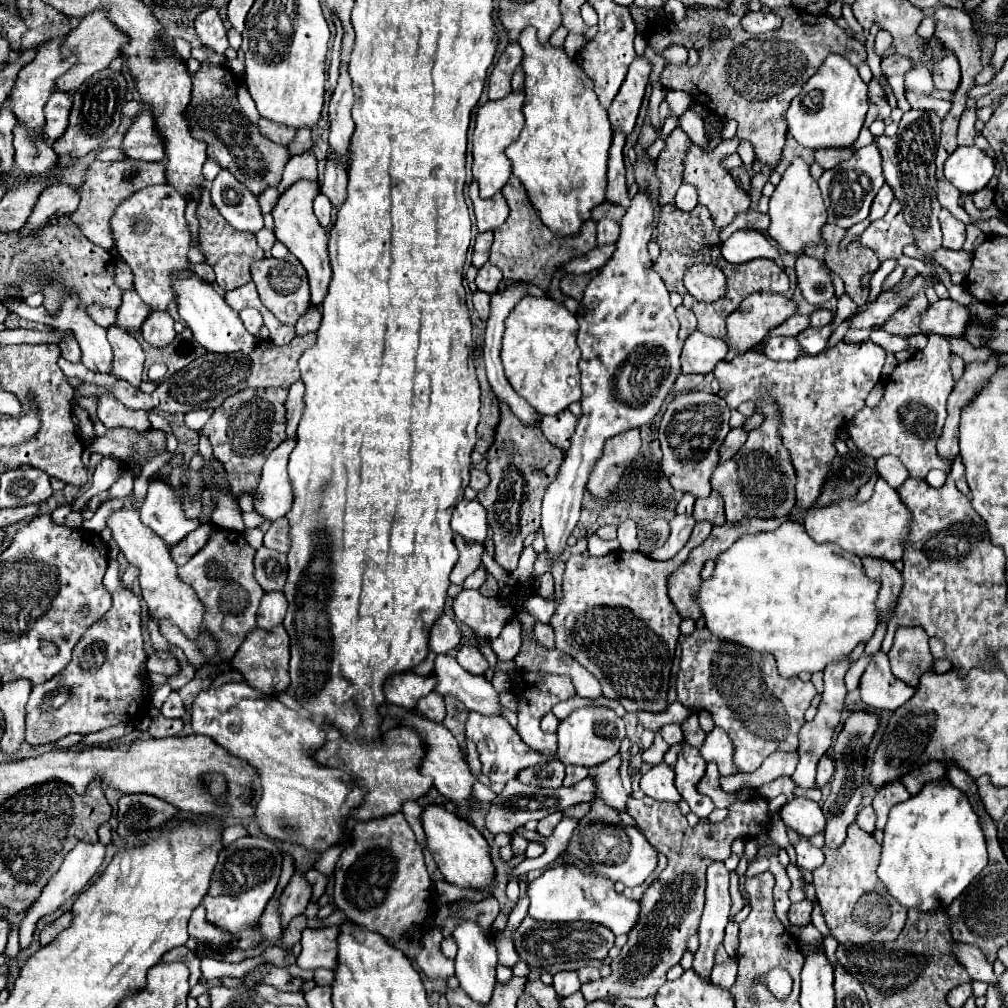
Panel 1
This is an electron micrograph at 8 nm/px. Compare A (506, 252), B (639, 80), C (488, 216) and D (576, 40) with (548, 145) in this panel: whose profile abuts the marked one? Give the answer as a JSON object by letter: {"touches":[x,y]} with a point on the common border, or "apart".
{"A":{"touches":[539,216]},"B":{"touches":[609,119]},"C":"apart","D":{"touches":[567,53]}}

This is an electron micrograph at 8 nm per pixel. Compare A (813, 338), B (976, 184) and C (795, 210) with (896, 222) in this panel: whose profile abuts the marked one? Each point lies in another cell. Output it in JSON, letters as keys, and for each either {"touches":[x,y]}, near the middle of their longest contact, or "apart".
{"A":"apart","B":"apart","C":"apart"}

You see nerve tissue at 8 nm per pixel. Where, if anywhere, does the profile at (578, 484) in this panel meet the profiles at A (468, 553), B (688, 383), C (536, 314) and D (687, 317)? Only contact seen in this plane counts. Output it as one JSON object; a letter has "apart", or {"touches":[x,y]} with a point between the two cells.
{"A":"apart","B":{"touches":[673,382]},"C":{"touches":[580,355]},"D":{"touches":[678,325]}}

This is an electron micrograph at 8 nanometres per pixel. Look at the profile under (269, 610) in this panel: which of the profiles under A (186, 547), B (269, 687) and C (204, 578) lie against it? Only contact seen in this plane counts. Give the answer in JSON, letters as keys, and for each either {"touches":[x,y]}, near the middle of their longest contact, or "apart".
{"A":"apart","B":{"touches":[268,629]},"C":{"touches":[257,609]}}

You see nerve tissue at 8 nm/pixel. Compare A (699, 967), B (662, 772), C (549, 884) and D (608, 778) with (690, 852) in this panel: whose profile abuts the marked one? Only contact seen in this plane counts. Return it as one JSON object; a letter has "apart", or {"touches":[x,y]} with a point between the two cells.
{"A":{"touches":[704,891]},"B":{"touches":[661,801]},"C":{"touches":[638,917]},"D":{"touches":[626,804]}}

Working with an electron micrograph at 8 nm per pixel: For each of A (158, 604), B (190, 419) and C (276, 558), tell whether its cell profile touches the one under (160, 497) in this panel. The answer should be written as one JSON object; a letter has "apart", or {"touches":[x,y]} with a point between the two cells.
{"A":{"touches":[152,529]},"B":"apart","C":"apart"}

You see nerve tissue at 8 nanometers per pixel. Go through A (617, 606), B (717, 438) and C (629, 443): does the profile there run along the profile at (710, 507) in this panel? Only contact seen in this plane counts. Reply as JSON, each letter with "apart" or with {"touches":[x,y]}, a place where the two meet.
{"A":{"touches":[705,521]},"B":{"touches":[704,497]},"C":"apart"}

